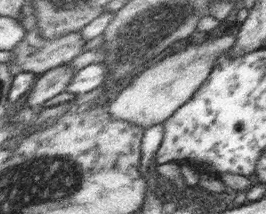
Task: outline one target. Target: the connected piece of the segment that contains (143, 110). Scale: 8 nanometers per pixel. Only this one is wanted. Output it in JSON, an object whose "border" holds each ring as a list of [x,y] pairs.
{"border":[[[222,36],[205,40],[199,45],[188,45],[185,49],[144,67],[118,94],[109,99],[109,112],[113,120],[132,122],[145,129],[161,124],[172,117],[193,95],[212,73],[218,58],[227,54],[236,45],[236,36]]]}

